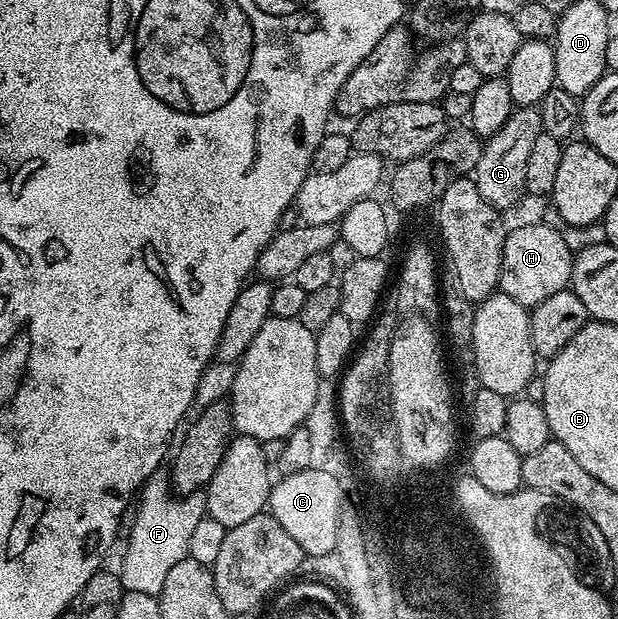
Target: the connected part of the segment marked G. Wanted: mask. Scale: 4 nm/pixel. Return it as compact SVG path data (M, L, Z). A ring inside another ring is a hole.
M537 106L519 107L504 121L504 125L482 144L480 161L477 162L472 178L484 201L496 208L507 209L518 203L526 191L524 173L528 169L528 157L536 145L536 137L542 133L542 122Z

